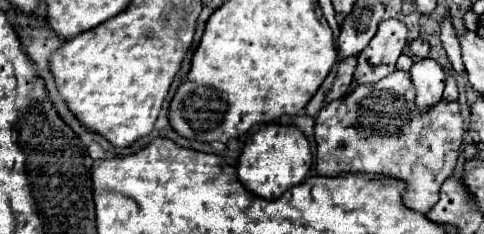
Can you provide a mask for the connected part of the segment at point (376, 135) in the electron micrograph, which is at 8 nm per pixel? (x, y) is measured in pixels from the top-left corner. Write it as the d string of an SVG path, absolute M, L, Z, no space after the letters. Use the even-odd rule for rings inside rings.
M396 70L390 78L378 82L378 86L358 86L354 94L334 100L324 106L316 118L316 172L320 176L340 174L380 174L402 180L406 192L402 204L414 212L426 214L440 198L440 186L452 174L456 160L462 152L462 116L458 102L440 102L426 114L414 110L414 86L410 86L410 74Z

